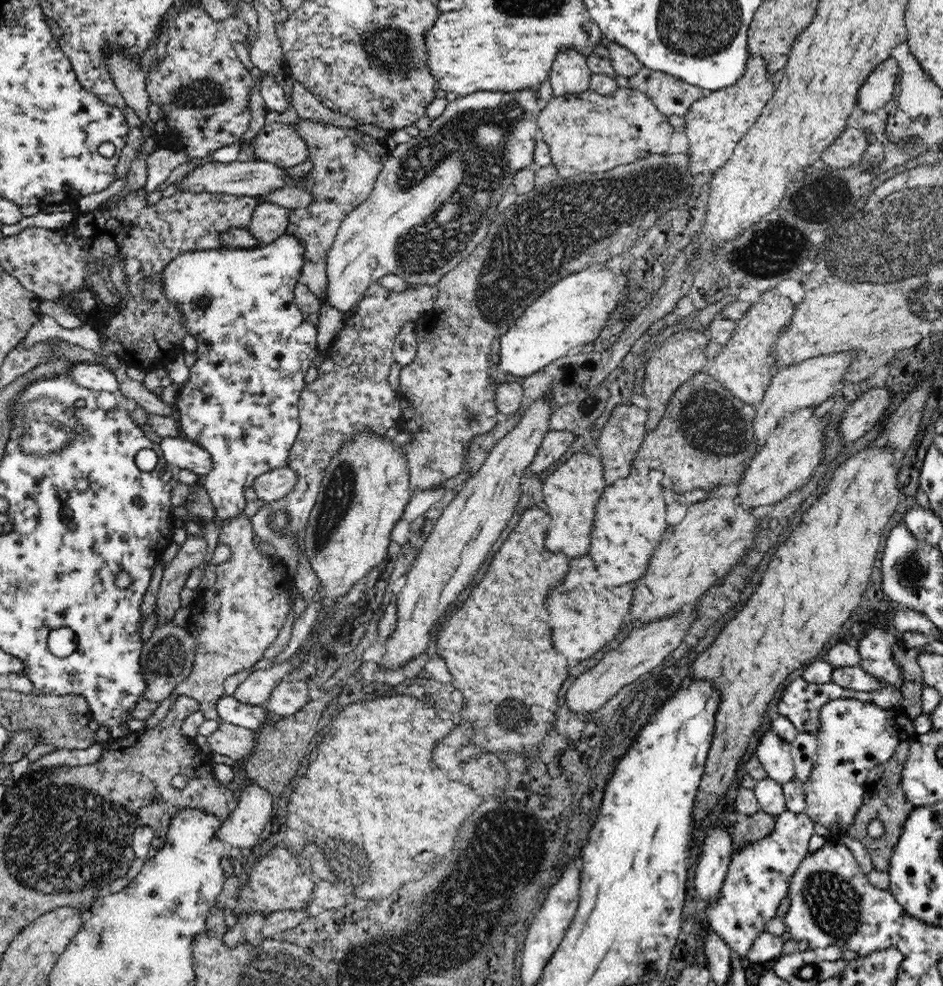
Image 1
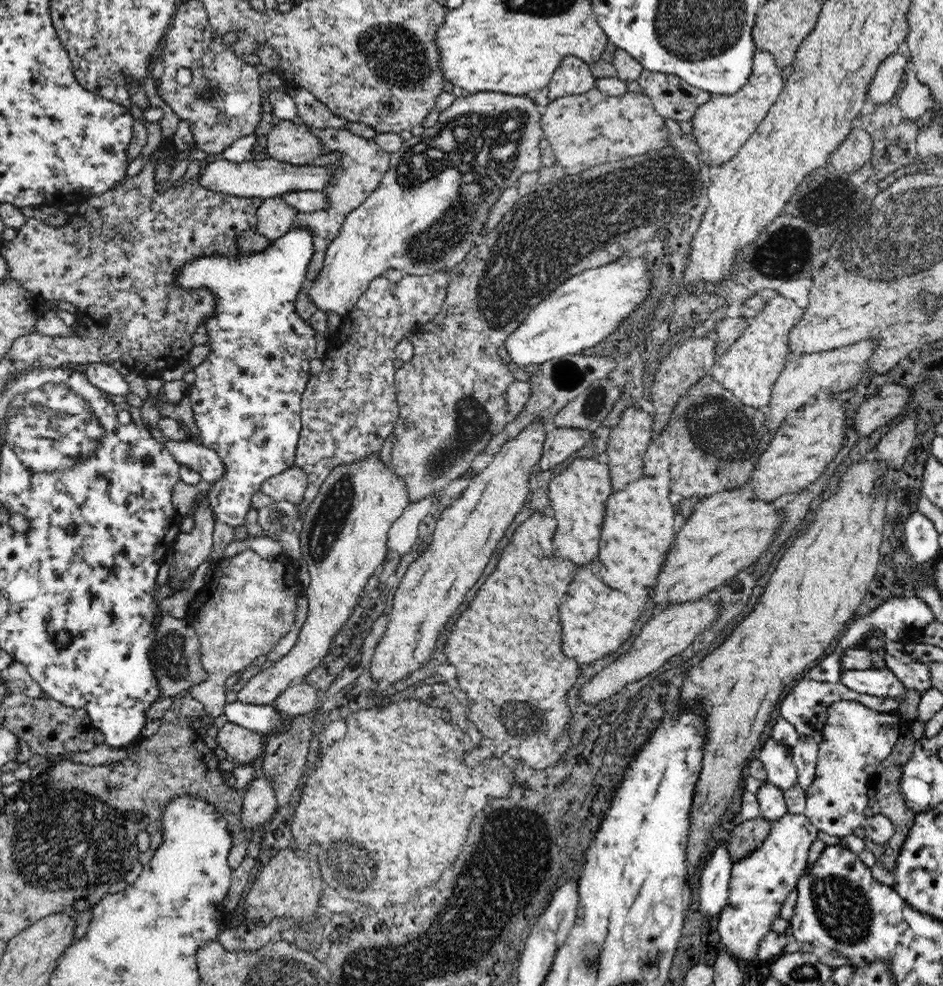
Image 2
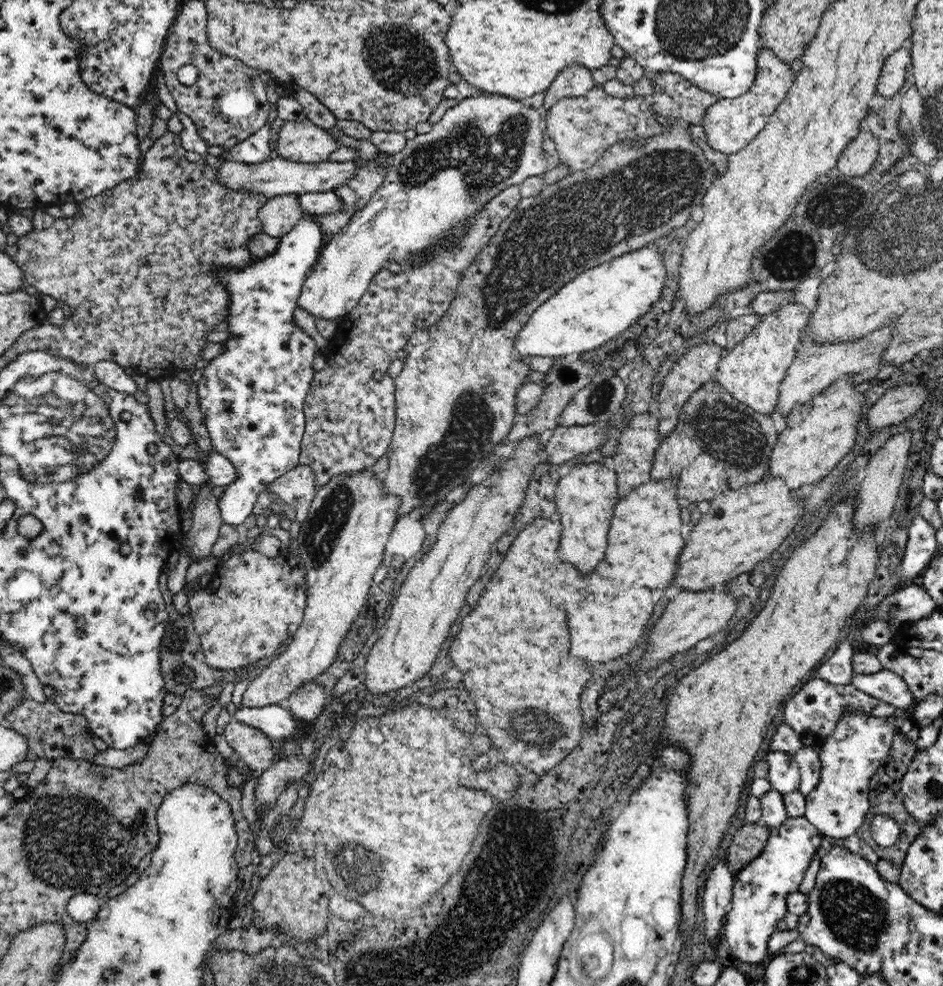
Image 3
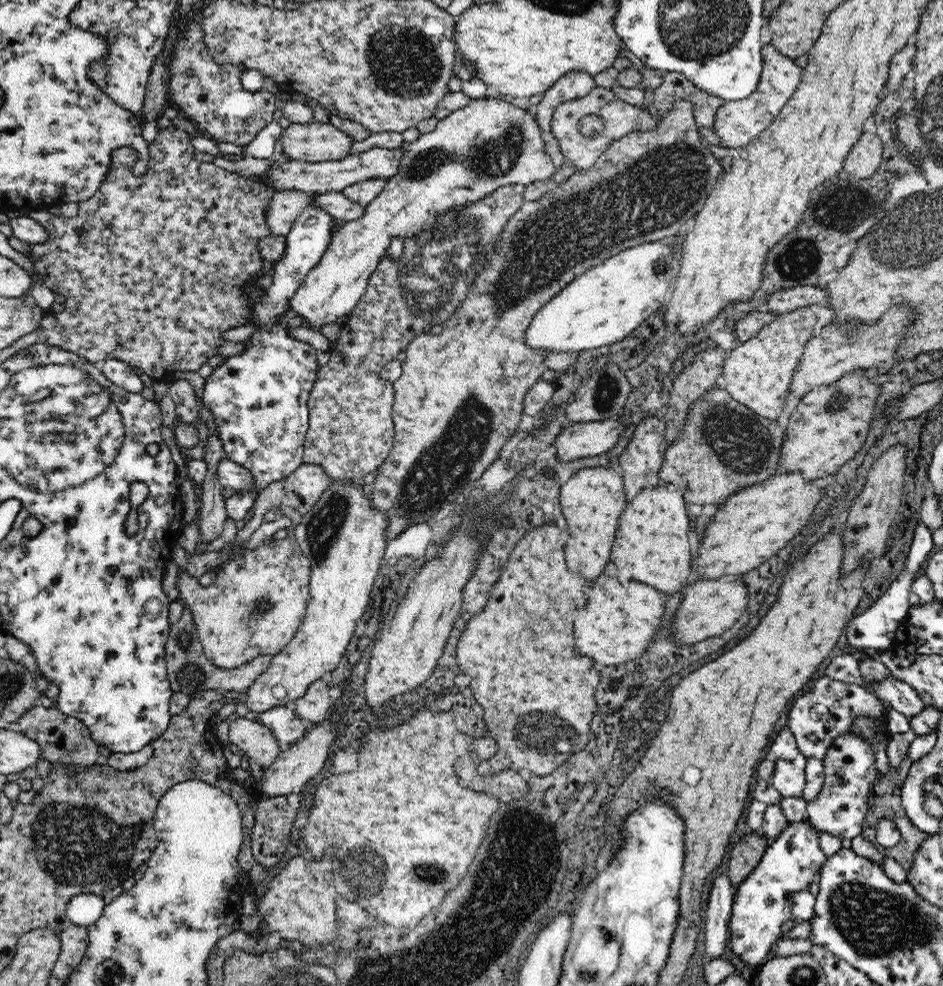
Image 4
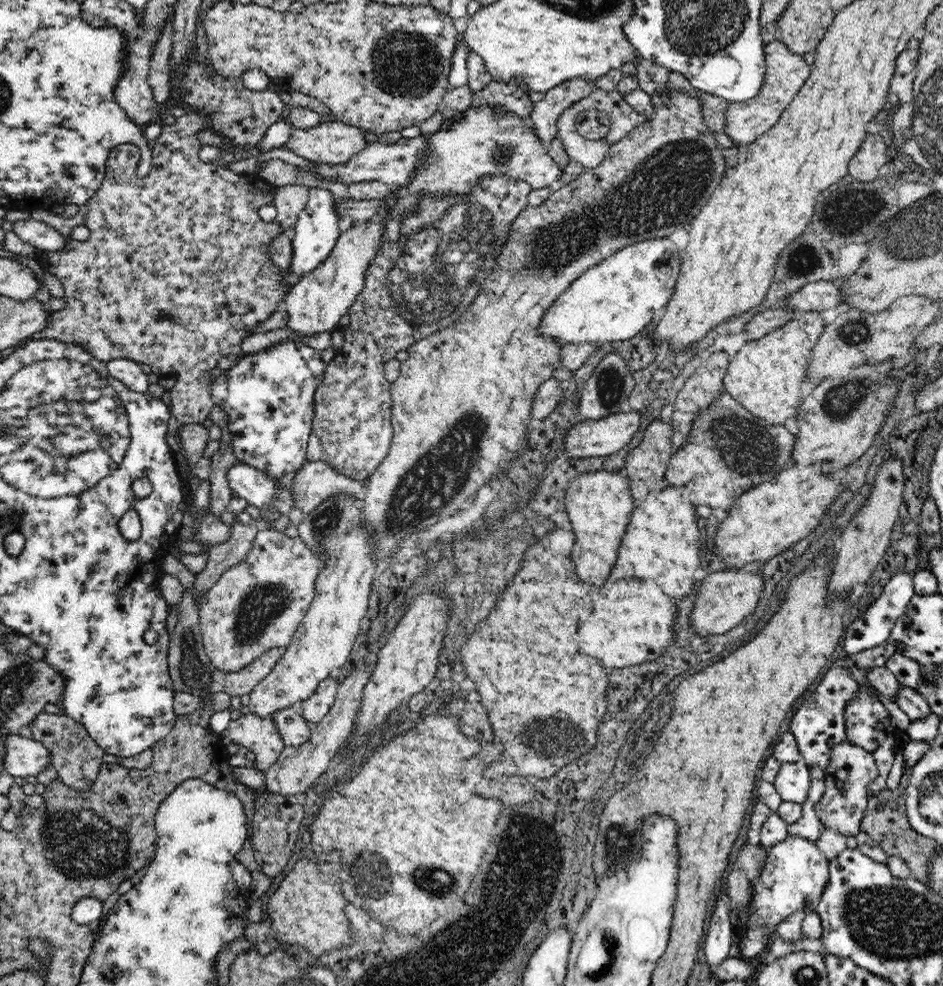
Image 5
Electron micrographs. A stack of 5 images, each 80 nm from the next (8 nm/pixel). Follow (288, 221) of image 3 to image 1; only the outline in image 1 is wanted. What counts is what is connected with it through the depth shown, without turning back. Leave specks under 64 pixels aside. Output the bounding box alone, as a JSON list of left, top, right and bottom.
[246,202,289,245]

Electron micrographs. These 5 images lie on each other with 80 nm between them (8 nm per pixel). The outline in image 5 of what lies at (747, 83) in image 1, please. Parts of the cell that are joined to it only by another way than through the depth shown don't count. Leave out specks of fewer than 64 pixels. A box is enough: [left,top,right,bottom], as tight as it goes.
[725,40,811,146]

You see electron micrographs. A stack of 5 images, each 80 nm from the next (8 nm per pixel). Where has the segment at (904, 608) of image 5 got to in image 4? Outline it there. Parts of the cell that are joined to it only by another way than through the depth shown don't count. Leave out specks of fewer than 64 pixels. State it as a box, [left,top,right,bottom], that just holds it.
[846,576,914,653]

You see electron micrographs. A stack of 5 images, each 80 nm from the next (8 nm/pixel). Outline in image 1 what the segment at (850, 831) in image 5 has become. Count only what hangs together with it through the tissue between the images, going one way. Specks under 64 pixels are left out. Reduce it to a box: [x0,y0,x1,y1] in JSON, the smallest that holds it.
[805,699,917,833]

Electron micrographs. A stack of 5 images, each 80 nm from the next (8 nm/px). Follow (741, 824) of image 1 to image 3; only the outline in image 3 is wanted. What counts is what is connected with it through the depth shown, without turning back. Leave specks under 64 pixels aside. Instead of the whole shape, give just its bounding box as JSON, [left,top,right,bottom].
[726,822,771,874]

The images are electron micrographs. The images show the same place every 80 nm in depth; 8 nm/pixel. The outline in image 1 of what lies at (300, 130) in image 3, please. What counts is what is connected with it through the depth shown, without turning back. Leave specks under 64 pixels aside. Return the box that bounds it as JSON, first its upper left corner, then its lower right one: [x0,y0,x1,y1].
[248,124,310,169]

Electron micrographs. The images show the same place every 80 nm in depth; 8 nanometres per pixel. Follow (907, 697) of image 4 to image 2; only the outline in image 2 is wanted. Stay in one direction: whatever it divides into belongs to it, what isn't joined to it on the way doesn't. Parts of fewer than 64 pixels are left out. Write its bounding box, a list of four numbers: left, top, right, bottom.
[840,668,906,701]

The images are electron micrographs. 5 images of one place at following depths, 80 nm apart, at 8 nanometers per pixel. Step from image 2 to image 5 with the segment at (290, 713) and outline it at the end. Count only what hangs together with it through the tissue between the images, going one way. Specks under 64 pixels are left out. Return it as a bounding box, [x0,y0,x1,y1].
[300,675,339,724]

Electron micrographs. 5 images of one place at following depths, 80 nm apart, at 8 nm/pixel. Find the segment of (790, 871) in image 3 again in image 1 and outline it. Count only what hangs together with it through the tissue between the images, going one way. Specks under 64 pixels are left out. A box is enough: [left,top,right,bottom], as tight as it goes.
[696,812,814,957]

